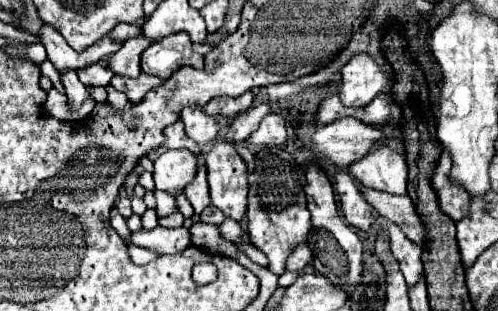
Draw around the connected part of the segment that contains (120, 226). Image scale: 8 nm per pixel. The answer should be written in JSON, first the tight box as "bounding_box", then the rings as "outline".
{"bounding_box":[111,211,131,239],"outline":[[[113,211],[113,215],[111,215],[111,227],[113,227],[123,239],[127,239],[127,235],[131,233],[129,227],[127,227],[127,223],[125,223],[125,219],[123,219],[119,213],[115,213],[115,211]]]}

